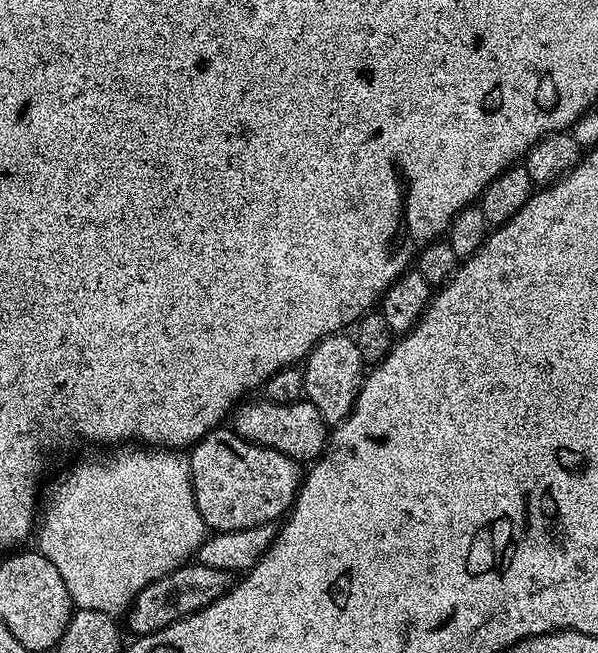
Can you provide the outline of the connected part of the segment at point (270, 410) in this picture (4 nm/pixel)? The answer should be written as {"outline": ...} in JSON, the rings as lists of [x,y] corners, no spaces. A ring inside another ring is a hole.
{"outline":[[[260,398],[257,404],[248,403],[241,403],[234,412],[234,430],[243,440],[278,450],[297,462],[315,462],[323,456],[324,449],[329,447],[329,425],[324,423],[322,414],[318,414],[318,406],[306,398],[292,404],[276,404],[267,398]]]}

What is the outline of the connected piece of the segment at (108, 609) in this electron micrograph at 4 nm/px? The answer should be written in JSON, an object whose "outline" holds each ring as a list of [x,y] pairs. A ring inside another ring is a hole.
{"outline":[[[124,446],[119,450],[112,450],[105,460],[84,460],[77,468],[72,468],[56,485],[52,488],[52,501],[48,504],[48,509],[43,509],[38,520],[38,531],[35,533],[35,547],[45,556],[54,562],[58,574],[62,577],[62,582],[66,582],[66,590],[70,594],[73,605],[76,608],[86,610],[100,610],[110,616],[119,617],[127,613],[128,607],[132,605],[132,600],[150,582],[170,574],[175,568],[189,563],[199,553],[200,547],[204,544],[210,529],[204,523],[202,514],[196,505],[194,490],[192,489],[192,462],[187,455],[176,450],[169,450],[163,446]]]}

